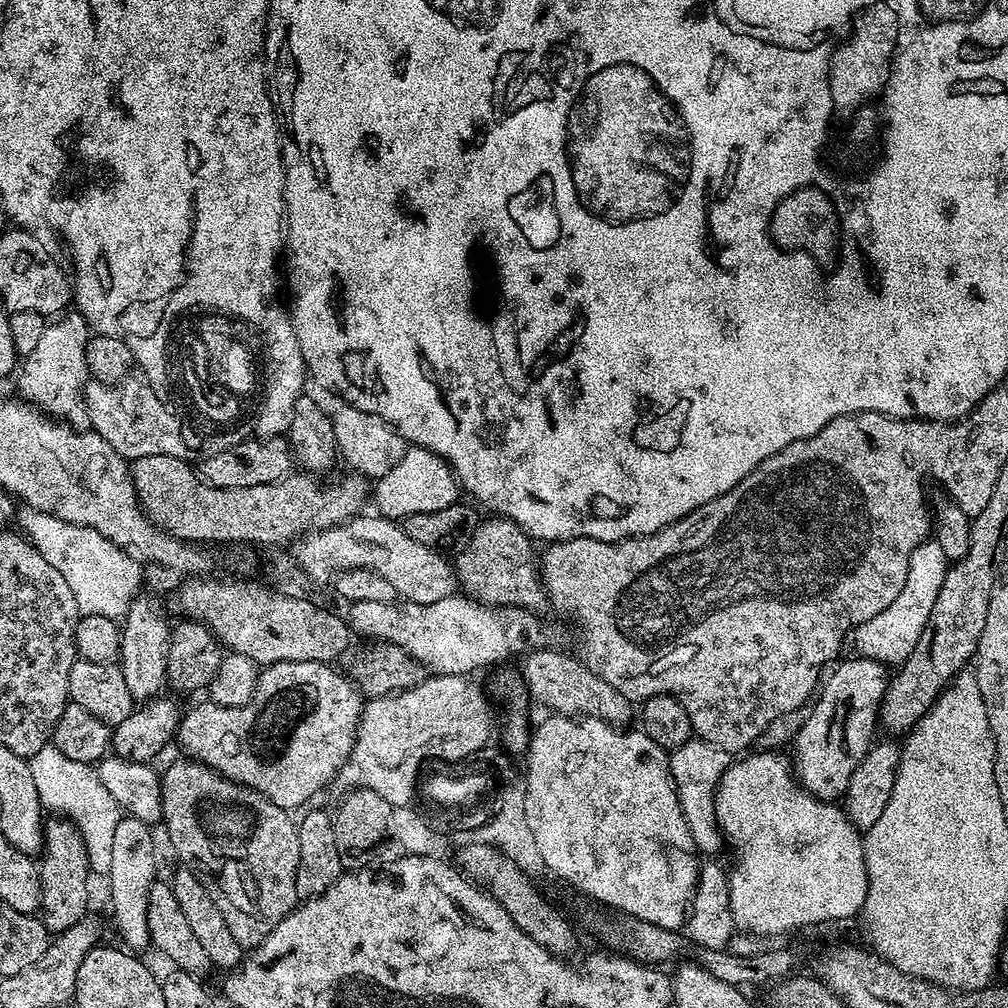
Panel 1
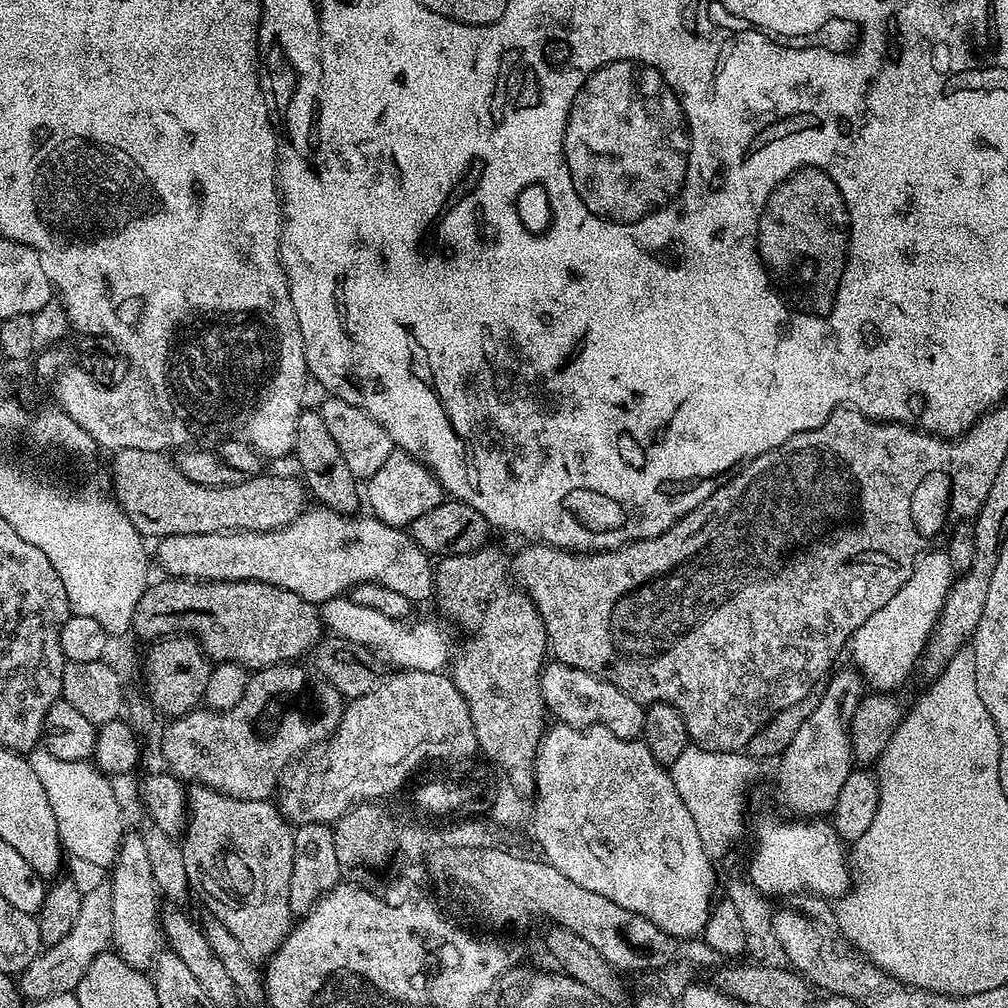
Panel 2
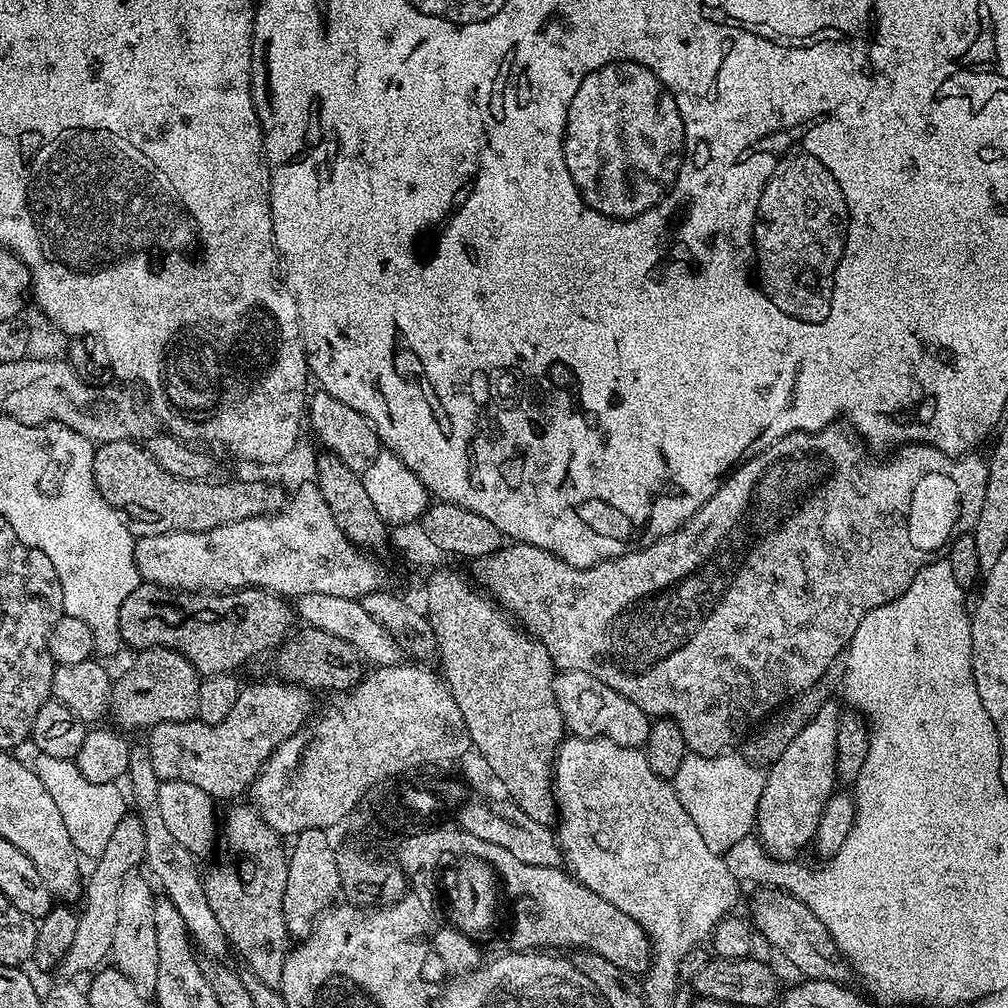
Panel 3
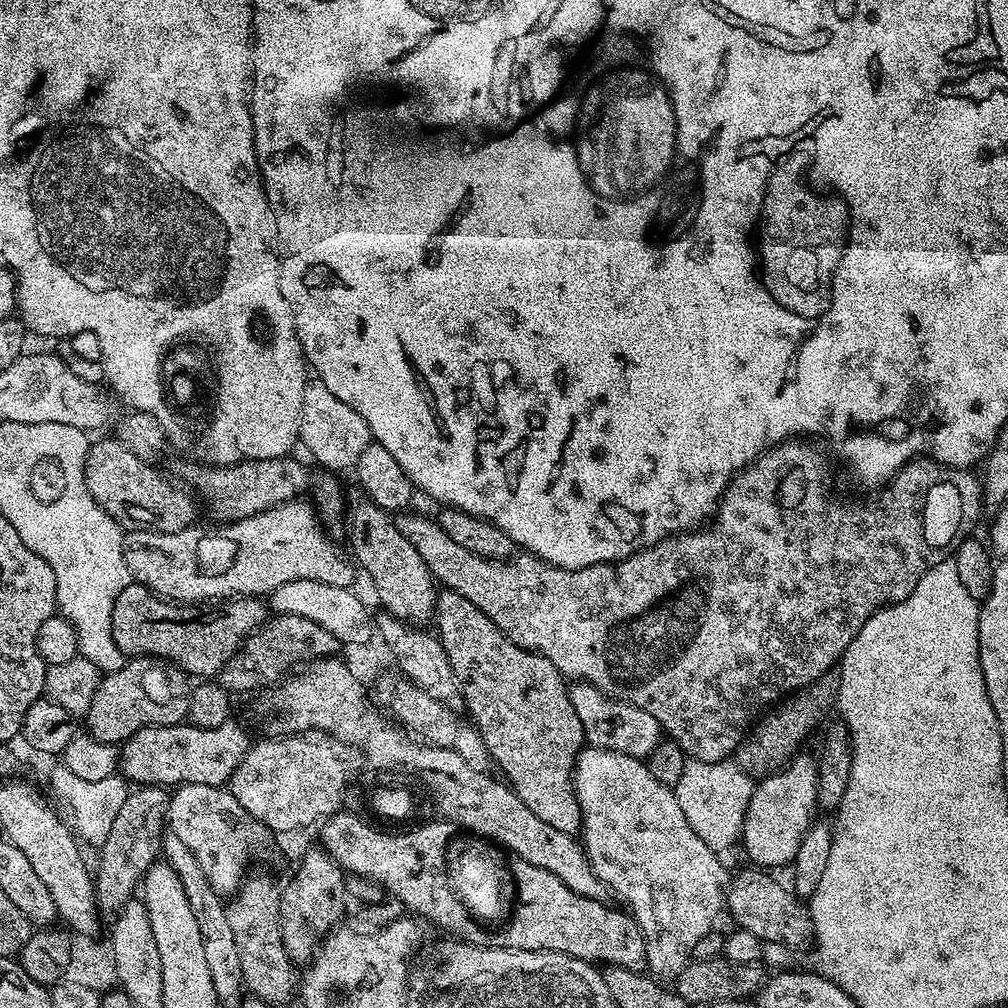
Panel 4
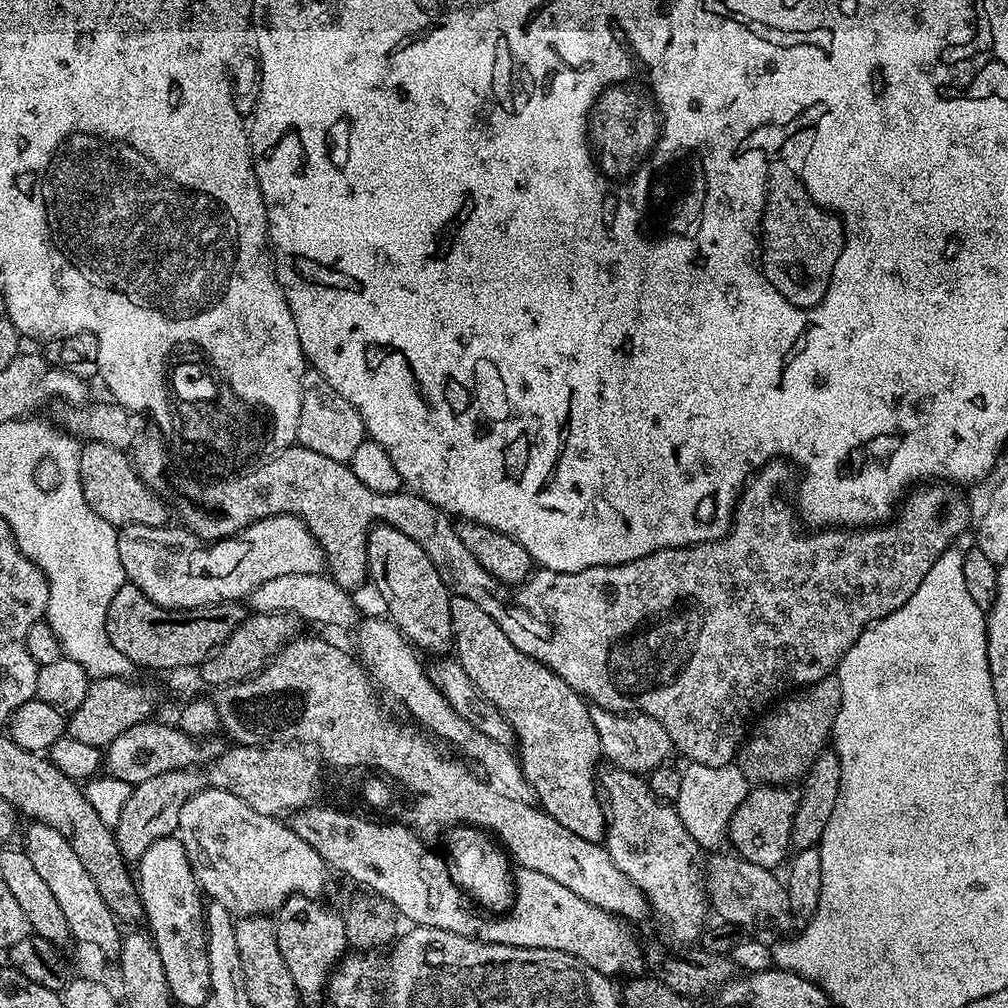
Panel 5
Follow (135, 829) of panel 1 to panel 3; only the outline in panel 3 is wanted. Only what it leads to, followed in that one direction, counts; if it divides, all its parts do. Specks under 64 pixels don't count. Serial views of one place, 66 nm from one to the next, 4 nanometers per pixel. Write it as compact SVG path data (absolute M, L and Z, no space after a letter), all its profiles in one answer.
M133 874L122 886L110 957L115 968L126 974L126 978L130 978L130 982L134 982L134 986L138 986L145 994L155 993L158 982L158 930L154 928L154 906L158 896L152 893L153 885L149 884L140 874Z

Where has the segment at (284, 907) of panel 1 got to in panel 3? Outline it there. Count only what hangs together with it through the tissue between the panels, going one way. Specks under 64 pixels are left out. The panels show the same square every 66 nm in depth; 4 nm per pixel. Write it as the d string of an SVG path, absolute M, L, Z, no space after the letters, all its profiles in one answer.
M239 804L232 806L237 808L230 809L225 820L223 817L222 839L218 844L220 861L203 873L206 900L221 923L229 945L244 959L247 971L262 982L276 986L290 951L282 912L289 853L280 833L261 818L255 807Z

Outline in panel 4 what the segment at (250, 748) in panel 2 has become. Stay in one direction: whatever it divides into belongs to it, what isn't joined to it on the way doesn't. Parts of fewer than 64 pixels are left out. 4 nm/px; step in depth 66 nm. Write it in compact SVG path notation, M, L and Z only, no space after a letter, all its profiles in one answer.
M230 718L217 728L199 728L190 723L171 724L157 728L143 728L125 740L119 749L119 771L124 772L123 779L136 786L179 786L182 784L205 784L219 788L227 785L232 779L234 770L242 762L250 747L250 739L240 724Z

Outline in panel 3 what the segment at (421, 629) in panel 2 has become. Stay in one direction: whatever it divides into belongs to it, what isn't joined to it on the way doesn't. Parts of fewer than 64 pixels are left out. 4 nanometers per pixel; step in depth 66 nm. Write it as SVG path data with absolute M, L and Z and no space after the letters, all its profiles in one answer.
M306 594L299 597L294 604L295 613L304 619L303 623L310 628L326 630L326 634L334 634L334 638L342 638L342 642L350 642L360 652L365 661L373 660L376 666L399 664L402 660L400 643L393 638L390 630L382 626L366 610L362 610L359 600L338 598L338 594Z

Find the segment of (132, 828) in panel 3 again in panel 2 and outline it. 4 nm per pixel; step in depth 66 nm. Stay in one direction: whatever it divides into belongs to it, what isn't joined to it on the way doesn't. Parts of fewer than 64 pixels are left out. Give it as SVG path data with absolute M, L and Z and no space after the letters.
M111 887L87 889L82 898L78 918L74 926L62 942L45 947L39 956L30 962L30 966L19 977L18 987L29 1001L35 1002L42 998L50 998L54 994L75 992L78 982L90 970L90 962L98 954L109 951L114 930L114 902Z

